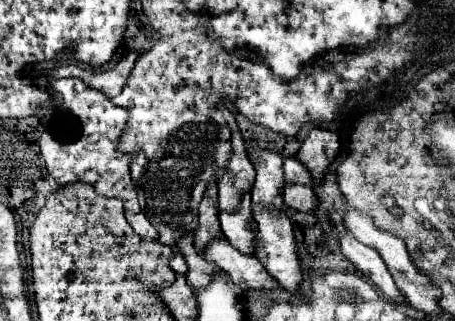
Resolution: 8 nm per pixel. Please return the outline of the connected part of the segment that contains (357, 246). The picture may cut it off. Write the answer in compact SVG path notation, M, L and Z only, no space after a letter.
M345 232L339 238L339 244L341 244L341 252L355 264L355 268L361 270L365 276L369 276L383 290L385 296L389 296L391 300L395 300L399 304L405 304L405 298L401 298L401 292L397 290L391 274L387 272L383 258L373 248L361 244L349 232Z

